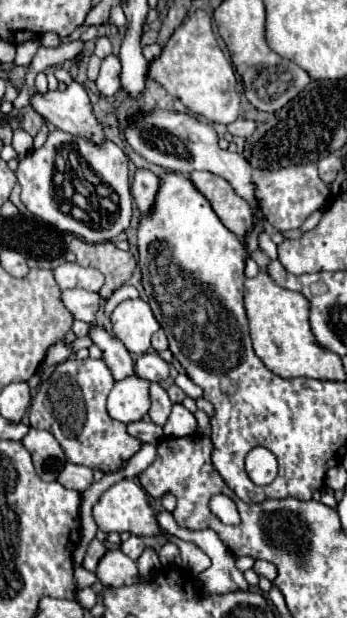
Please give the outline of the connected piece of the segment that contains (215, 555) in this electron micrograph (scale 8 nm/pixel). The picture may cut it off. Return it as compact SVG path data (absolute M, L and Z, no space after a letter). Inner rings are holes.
M168 511L156 513L156 523L162 531L166 531L178 539L192 541L212 559L212 567L198 575L204 595L230 593L230 591L238 591L238 589L248 591L248 583L246 583L242 571L236 567L236 557L232 555L232 551L228 551L228 547L220 541L220 537L212 529L202 529L202 531L182 529L176 525L174 517Z

